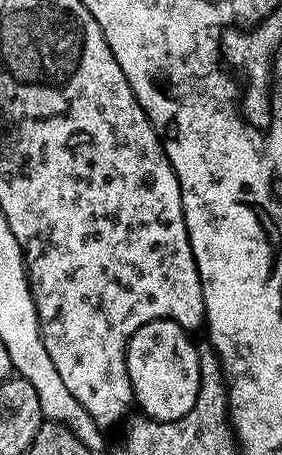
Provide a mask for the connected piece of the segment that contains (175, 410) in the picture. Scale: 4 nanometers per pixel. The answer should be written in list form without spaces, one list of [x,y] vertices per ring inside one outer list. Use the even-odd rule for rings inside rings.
[[[156,319],[145,323],[133,334],[126,348],[126,365],[132,386],[134,401],[139,411],[147,419],[170,422],[179,421],[188,414],[196,404],[196,397],[200,390],[200,362],[199,347],[193,343],[190,334],[178,323],[170,319]]]

